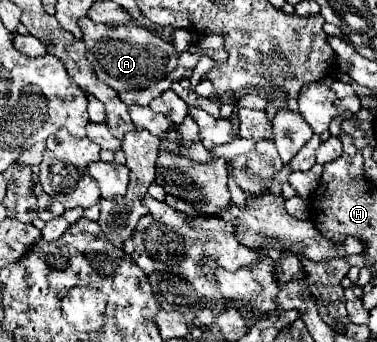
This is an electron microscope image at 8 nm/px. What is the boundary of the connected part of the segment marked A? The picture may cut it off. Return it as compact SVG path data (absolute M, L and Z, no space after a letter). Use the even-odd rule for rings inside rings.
M81 18L81 40L87 46L87 60L93 66L97 80L113 88L115 92L143 90L149 84L157 84L177 66L175 48L171 42L159 38L155 32L129 24L97 24L89 18Z

